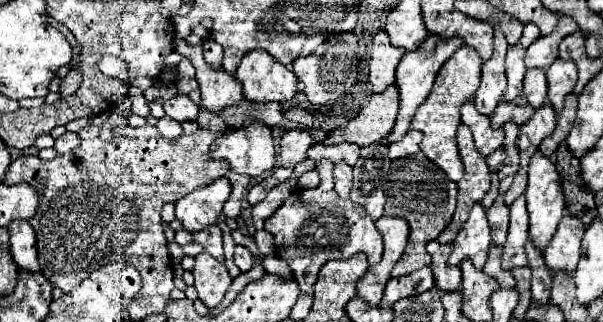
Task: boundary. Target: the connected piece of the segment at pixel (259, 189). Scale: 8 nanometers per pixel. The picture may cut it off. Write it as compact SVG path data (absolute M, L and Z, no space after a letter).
M265 180L263 184L257 184L257 186L253 186L253 188L249 190L249 194L247 194L247 200L249 200L249 204L253 206L253 204L261 202L261 200L267 196L267 192L271 190L271 186L273 186L273 184L277 184L277 182L283 182L283 180Z

